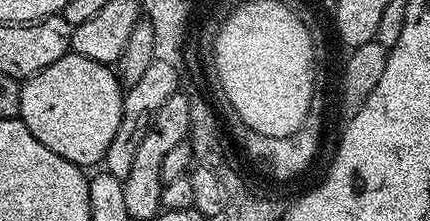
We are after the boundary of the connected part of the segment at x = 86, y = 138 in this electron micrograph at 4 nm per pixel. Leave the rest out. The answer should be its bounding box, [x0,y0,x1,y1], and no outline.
[18,51,125,166]

